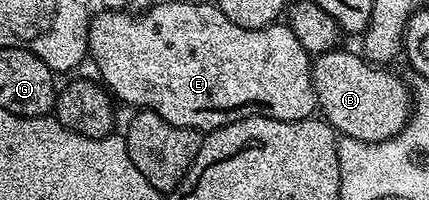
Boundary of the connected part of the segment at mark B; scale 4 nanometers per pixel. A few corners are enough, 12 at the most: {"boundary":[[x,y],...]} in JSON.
{"boundary":[[364,54],[312,60],[320,114],[378,143],[409,122],[411,87]]}

